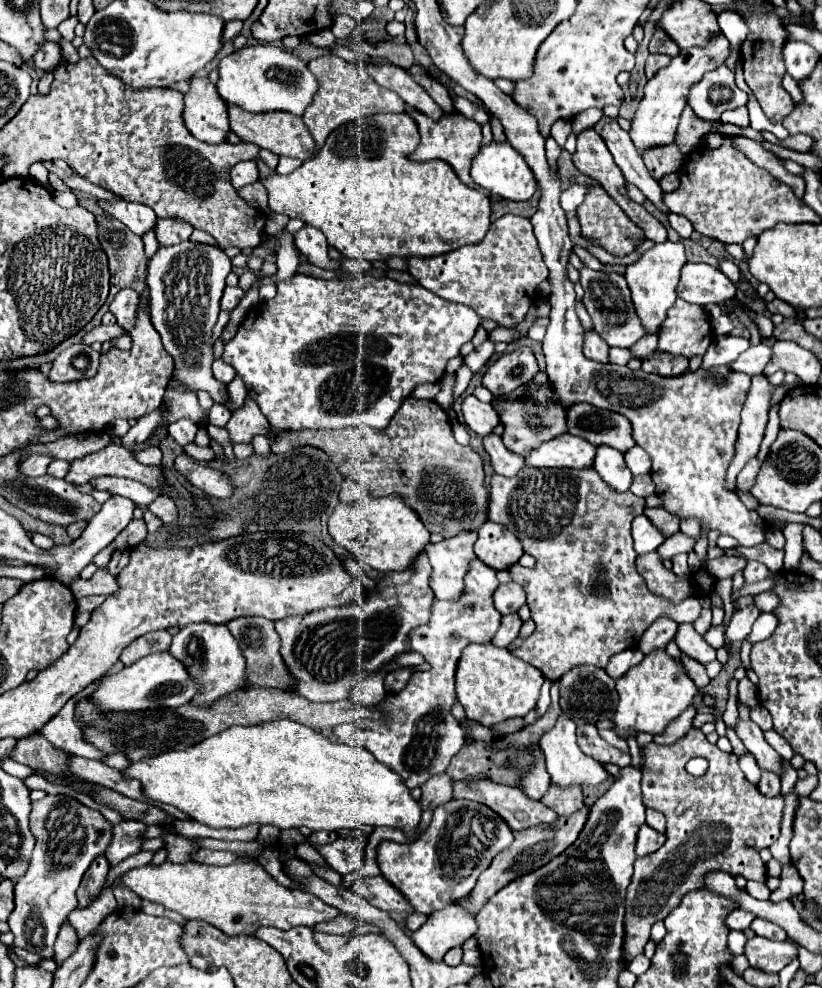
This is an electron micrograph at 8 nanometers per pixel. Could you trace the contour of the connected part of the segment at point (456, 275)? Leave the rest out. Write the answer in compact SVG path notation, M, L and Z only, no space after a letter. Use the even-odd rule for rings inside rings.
M506 214L500 220L492 222L488 234L484 236L484 240L480 244L464 246L464 248L458 248L456 252L448 252L444 256L434 256L428 260L408 258L408 266L410 266L410 274L426 290L434 292L436 296L440 296L448 302L466 304L480 318L490 318L502 328L518 328L524 322L530 306L538 298L538 292L536 292L538 284L548 278L548 268L544 268L544 260L540 256L530 220L522 218L522 216L512 216L512 214Z

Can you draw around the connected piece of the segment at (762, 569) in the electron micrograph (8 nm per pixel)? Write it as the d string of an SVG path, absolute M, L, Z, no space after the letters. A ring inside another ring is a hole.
M748 562L744 568L746 582L760 582L760 580L768 578L768 574L770 574L770 570L760 562Z

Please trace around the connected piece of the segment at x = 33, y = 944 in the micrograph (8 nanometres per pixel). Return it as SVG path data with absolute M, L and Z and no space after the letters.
M46 796L32 802L30 832L36 840L28 870L14 884L14 910L8 918L14 946L36 952L42 958L54 956L54 940L60 924L78 906L76 890L92 860L104 854L112 838L112 824L96 810L90 810L68 796Z

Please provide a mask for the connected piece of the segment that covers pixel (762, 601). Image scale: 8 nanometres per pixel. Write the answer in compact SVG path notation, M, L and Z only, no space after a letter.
M762 592L756 596L756 606L764 612L772 612L780 606L780 598L776 596L776 592Z

